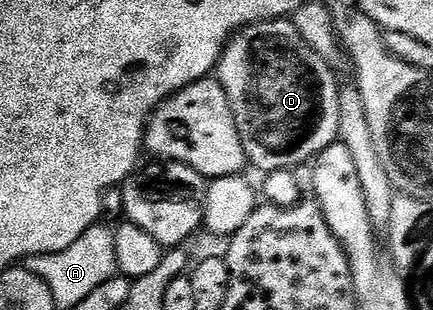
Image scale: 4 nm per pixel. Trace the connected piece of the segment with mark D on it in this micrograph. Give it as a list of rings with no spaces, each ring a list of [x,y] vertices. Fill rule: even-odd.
[[[288,17],[250,23],[237,31],[225,45],[220,54],[218,78],[222,89],[226,89],[228,107],[234,113],[236,133],[244,146],[244,158],[260,173],[287,171],[301,163],[312,163],[322,149],[339,140],[341,84],[336,83],[336,75],[328,66],[329,60],[306,45],[302,33],[298,33]]]

